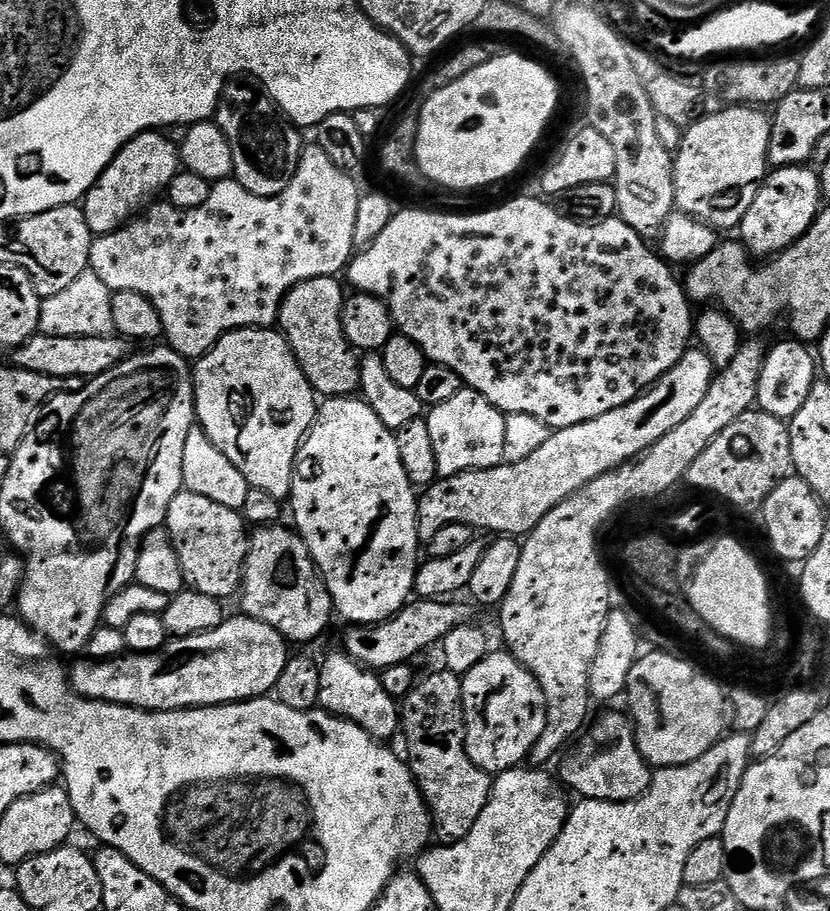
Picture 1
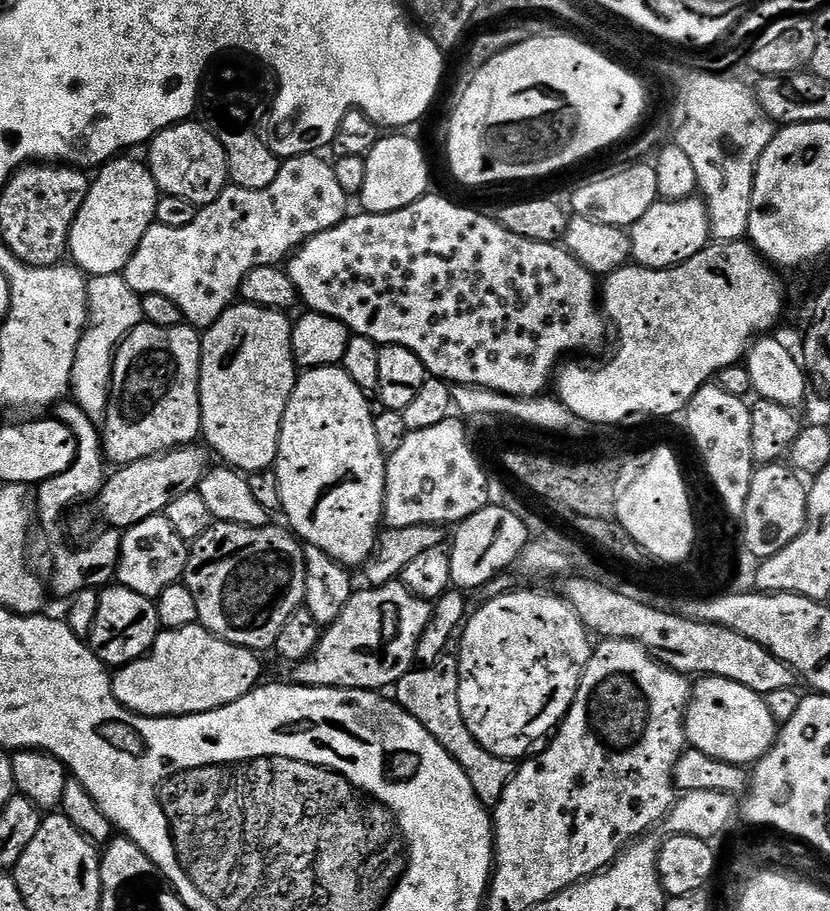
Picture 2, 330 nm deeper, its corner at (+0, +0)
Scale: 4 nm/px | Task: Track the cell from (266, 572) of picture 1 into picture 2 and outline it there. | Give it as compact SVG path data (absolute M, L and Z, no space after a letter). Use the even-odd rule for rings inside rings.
M212 523L206 534L202 534L202 538L191 541L182 581L190 590L190 594L194 594L201 626L213 632L219 640L250 648L257 654L263 653L263 648L275 649L276 639L283 624L304 602L304 548L291 531L281 528L251 528L241 524Z

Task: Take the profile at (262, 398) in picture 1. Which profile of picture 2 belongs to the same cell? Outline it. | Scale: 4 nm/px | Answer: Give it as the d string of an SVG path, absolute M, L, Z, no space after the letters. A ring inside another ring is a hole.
M236 302L232 307L227 308L203 333L200 342L200 431L202 440L213 453L217 452L221 456L223 463L229 468L236 469L241 474L249 472L267 472L276 463L278 454L278 442L280 441L280 431L282 430L282 418L286 414L286 406L292 397L292 391L298 379L298 369L296 359L292 356L292 326L293 321L287 320L283 311L275 308L266 308L263 304L254 304L251 302Z

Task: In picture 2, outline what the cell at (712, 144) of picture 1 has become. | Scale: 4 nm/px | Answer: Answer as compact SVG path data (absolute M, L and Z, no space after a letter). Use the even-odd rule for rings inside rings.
M657 199L656 204L632 224L632 260L642 268L676 268L707 248L711 234L708 208L703 199Z

